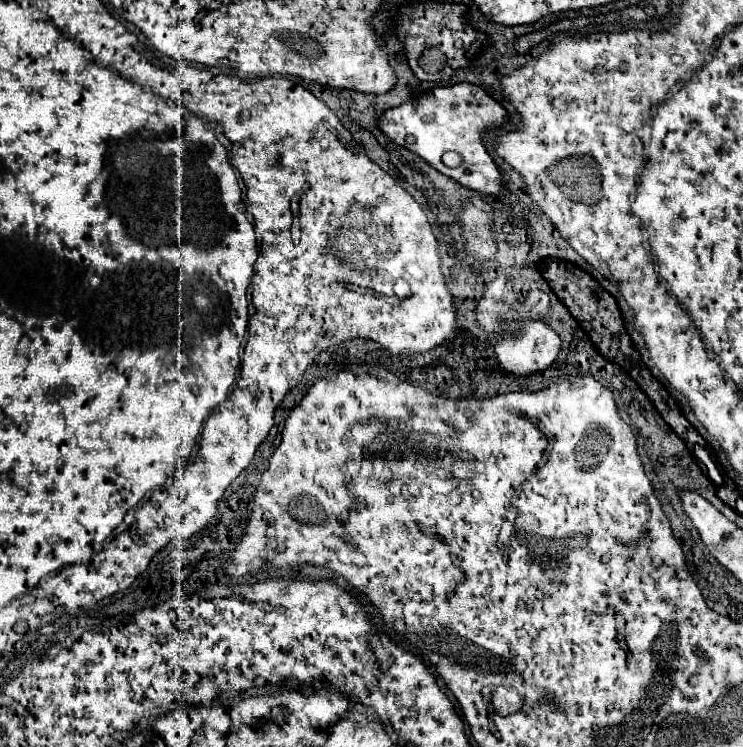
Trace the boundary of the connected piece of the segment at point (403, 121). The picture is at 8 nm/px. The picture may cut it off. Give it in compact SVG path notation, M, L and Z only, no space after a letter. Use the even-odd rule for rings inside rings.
M459 82L453 86L435 88L429 94L419 96L417 100L409 98L407 102L385 110L377 120L377 126L391 142L407 146L411 152L419 154L425 162L429 162L435 170L443 172L445 176L457 180L459 184L471 190L493 196L493 194L503 194L507 190L501 182L501 172L499 168L495 168L495 162L487 154L481 138L483 130L503 124L505 118L507 118L505 108L497 100L493 100L483 88L469 82ZM407 136L415 136L417 144L407 144L405 142ZM449 150L457 152L463 158L457 168L447 168L441 162L441 156Z

